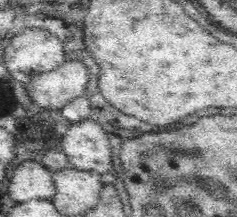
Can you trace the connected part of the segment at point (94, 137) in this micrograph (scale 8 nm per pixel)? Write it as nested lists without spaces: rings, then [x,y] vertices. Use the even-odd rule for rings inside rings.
[[[94,119],[71,124],[57,149],[65,152],[69,167],[100,176],[112,171],[109,138],[103,126]]]

